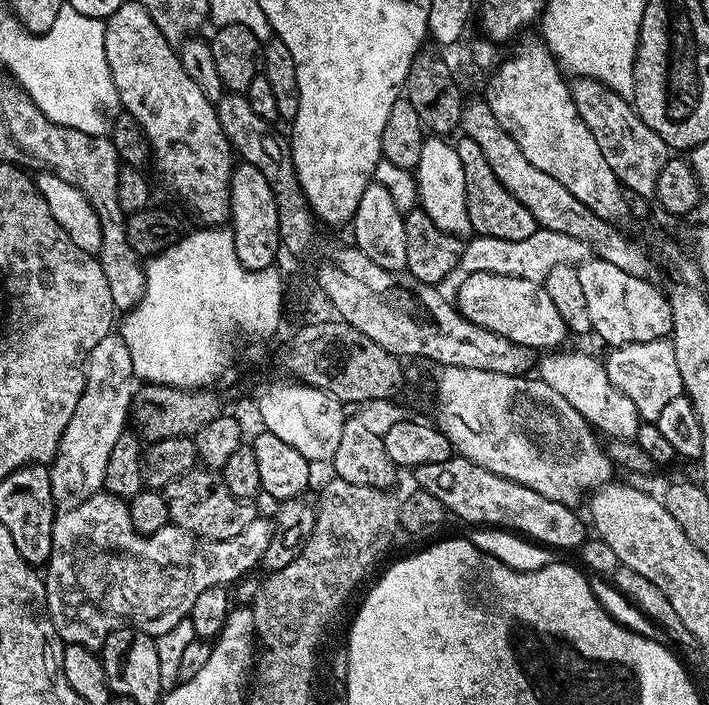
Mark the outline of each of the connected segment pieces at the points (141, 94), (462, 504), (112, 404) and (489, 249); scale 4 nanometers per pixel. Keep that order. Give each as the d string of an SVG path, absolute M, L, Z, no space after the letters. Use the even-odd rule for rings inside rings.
M125 2L114 14L107 17L104 25L106 62L110 66L112 81L123 111L138 122L148 140L151 159L156 160L160 176L201 216L204 222L224 222L231 210L231 174L234 167L232 144L226 138L216 117L213 101L198 90L190 74L182 66L177 49L158 30L147 10L136 2Z
M456 454L446 462L430 462L418 466L414 470L415 487L426 494L434 494L438 502L449 513L452 512L469 526L491 526L493 529L507 529L527 537L537 544L549 549L579 549L586 539L584 524L576 517L575 507L554 502L550 498L542 498L538 490L530 490L530 486L522 486L518 482L510 482L510 478L502 478L474 462Z
M109 334L88 352L84 366L84 389L78 398L78 406L66 422L56 455L50 461L50 482L52 495L64 502L67 496L76 496L77 501L93 496L104 487L106 464L114 442L125 432L130 418L134 373L130 350L119 335Z
M540 228L530 238L507 240L506 238L490 238L473 235L463 245L460 253L461 273L481 272L482 274L506 274L514 278L526 278L542 282L554 266L563 264L581 265L589 259L590 250L578 238L570 238L570 234L558 234L554 230Z

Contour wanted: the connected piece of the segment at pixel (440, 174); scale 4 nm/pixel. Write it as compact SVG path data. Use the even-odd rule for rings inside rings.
M433 134L425 139L420 161L414 169L416 192L420 195L419 207L430 214L430 222L434 222L438 230L446 230L451 236L468 238L473 231L470 214L466 214L466 174L462 174L462 161L456 153L455 143L447 142L447 139Z

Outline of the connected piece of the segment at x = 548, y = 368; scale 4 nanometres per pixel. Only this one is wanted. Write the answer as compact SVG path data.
M552 350L541 355L544 356L541 360L539 357L539 379L554 386L554 390L558 390L558 394L562 394L562 398L566 398L566 402L570 402L570 406L574 406L574 410L578 410L578 414L582 414L597 433L608 435L612 440L635 440L642 423L638 410L634 402L630 402L614 382L610 382L603 363L584 352L564 351Z

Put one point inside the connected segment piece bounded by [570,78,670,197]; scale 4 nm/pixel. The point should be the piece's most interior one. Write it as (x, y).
(637, 154)

